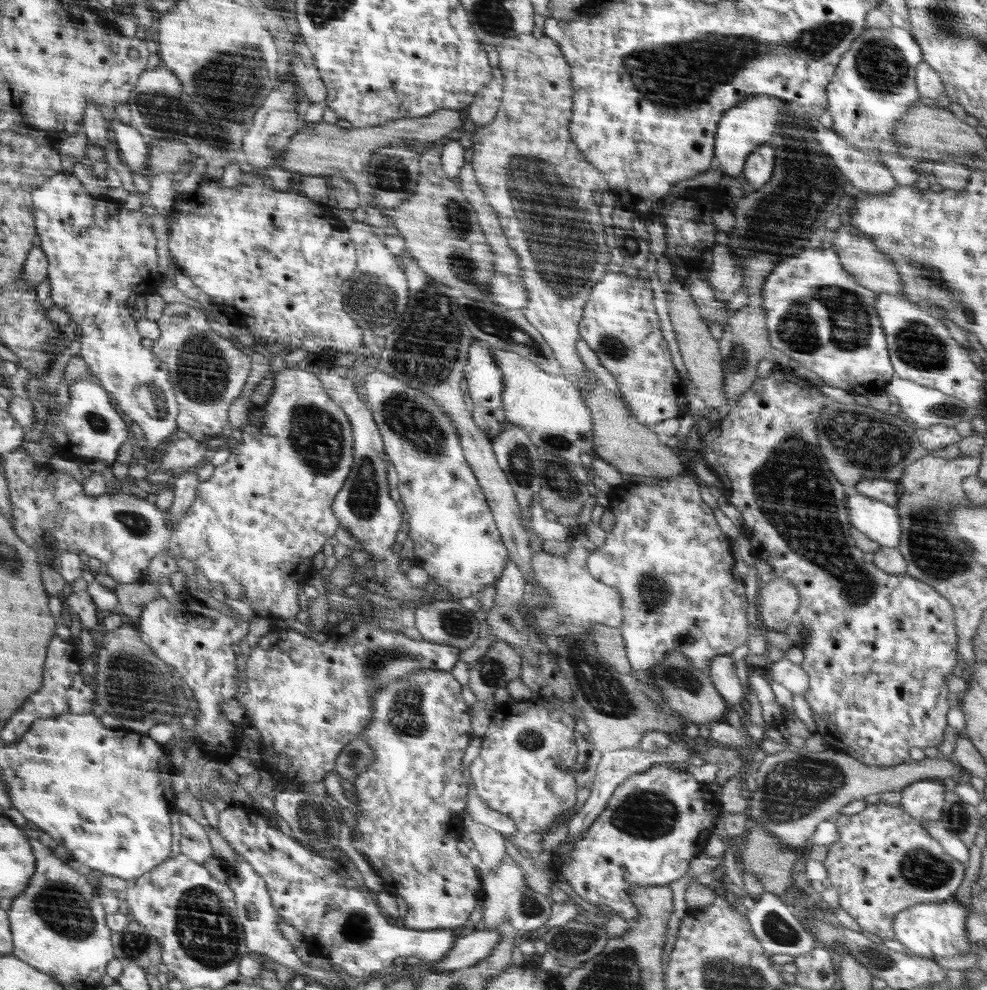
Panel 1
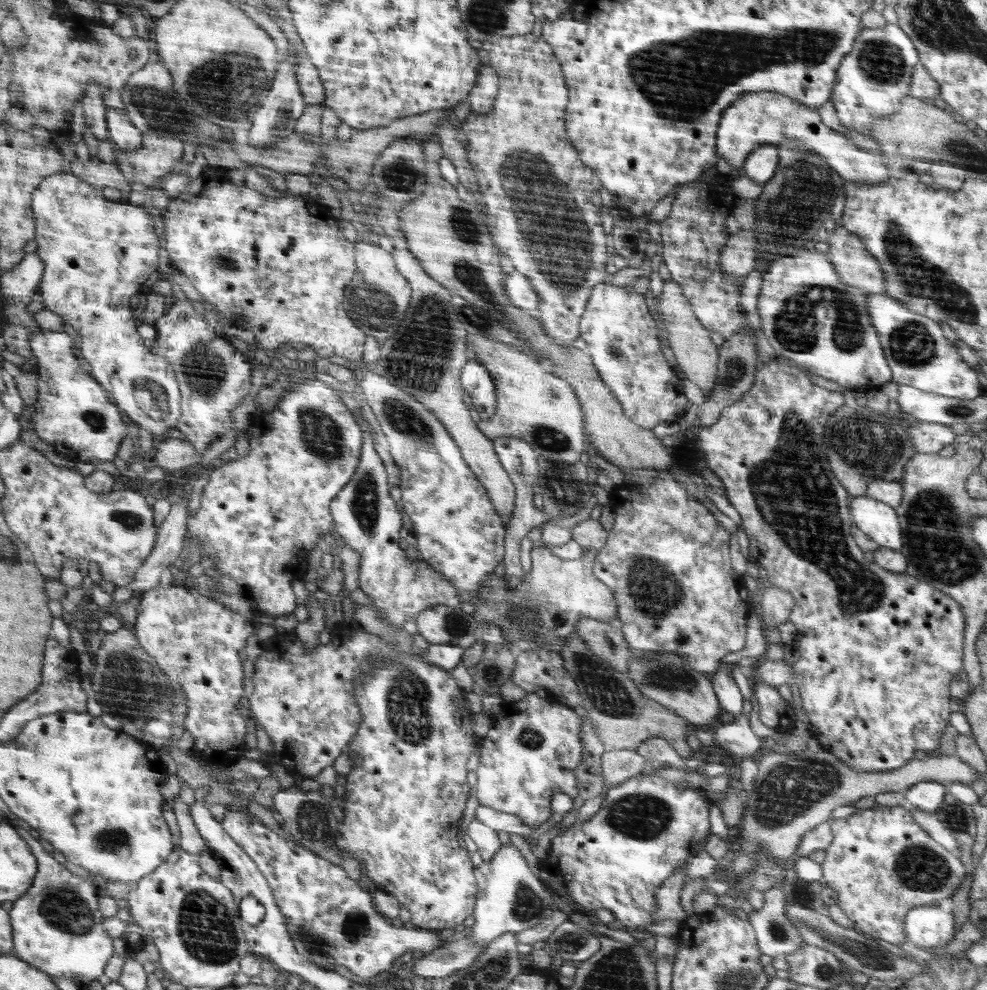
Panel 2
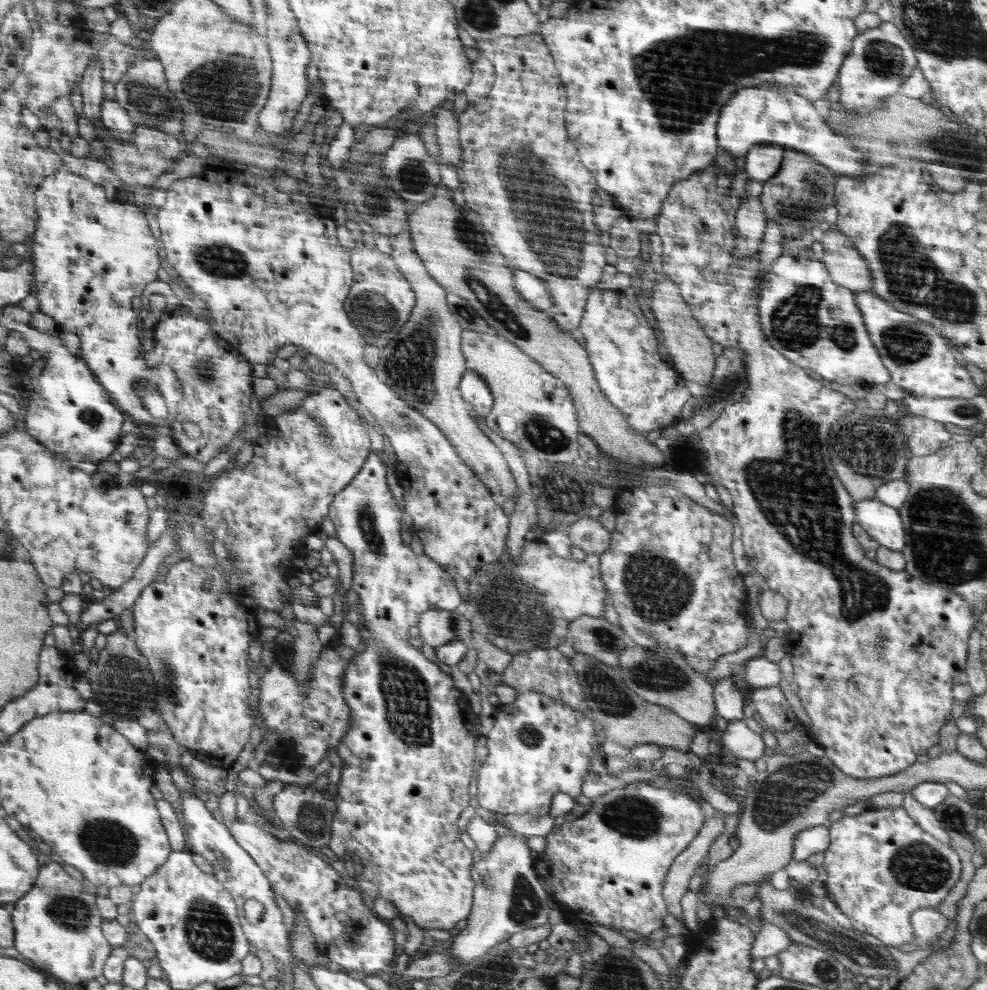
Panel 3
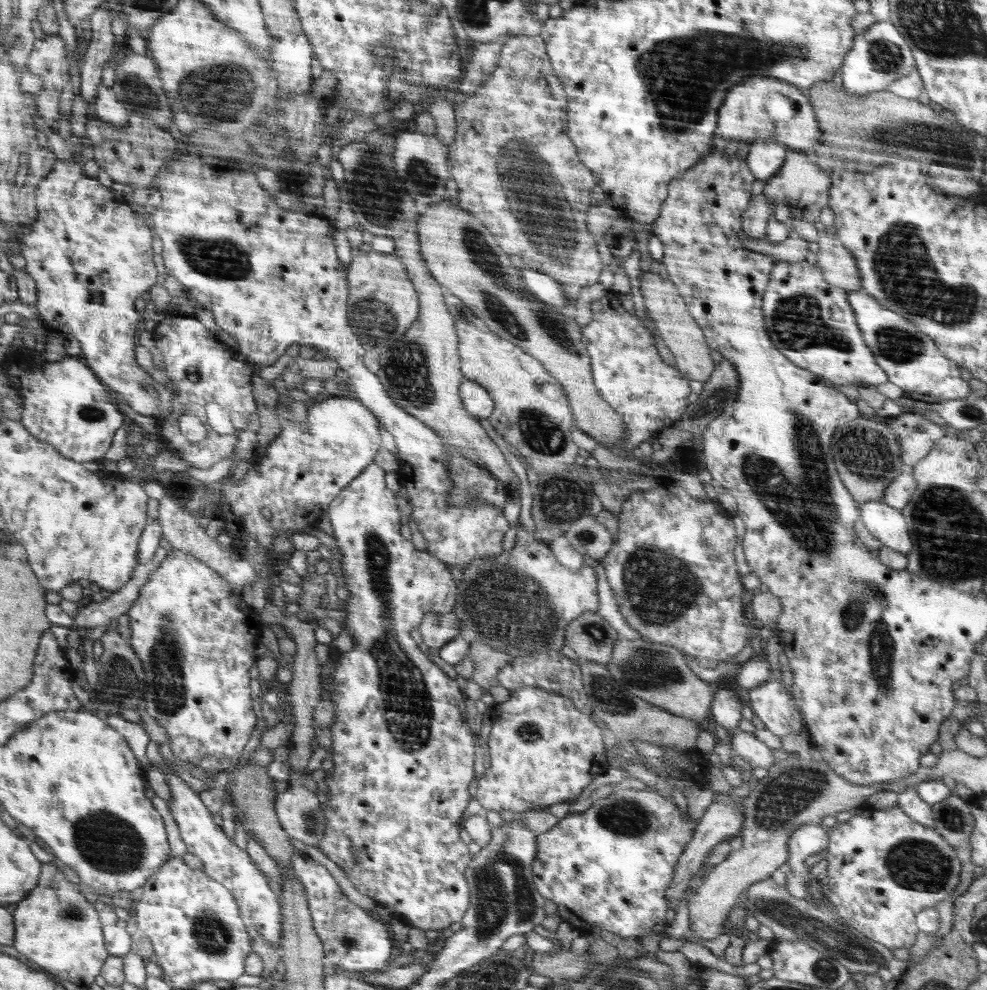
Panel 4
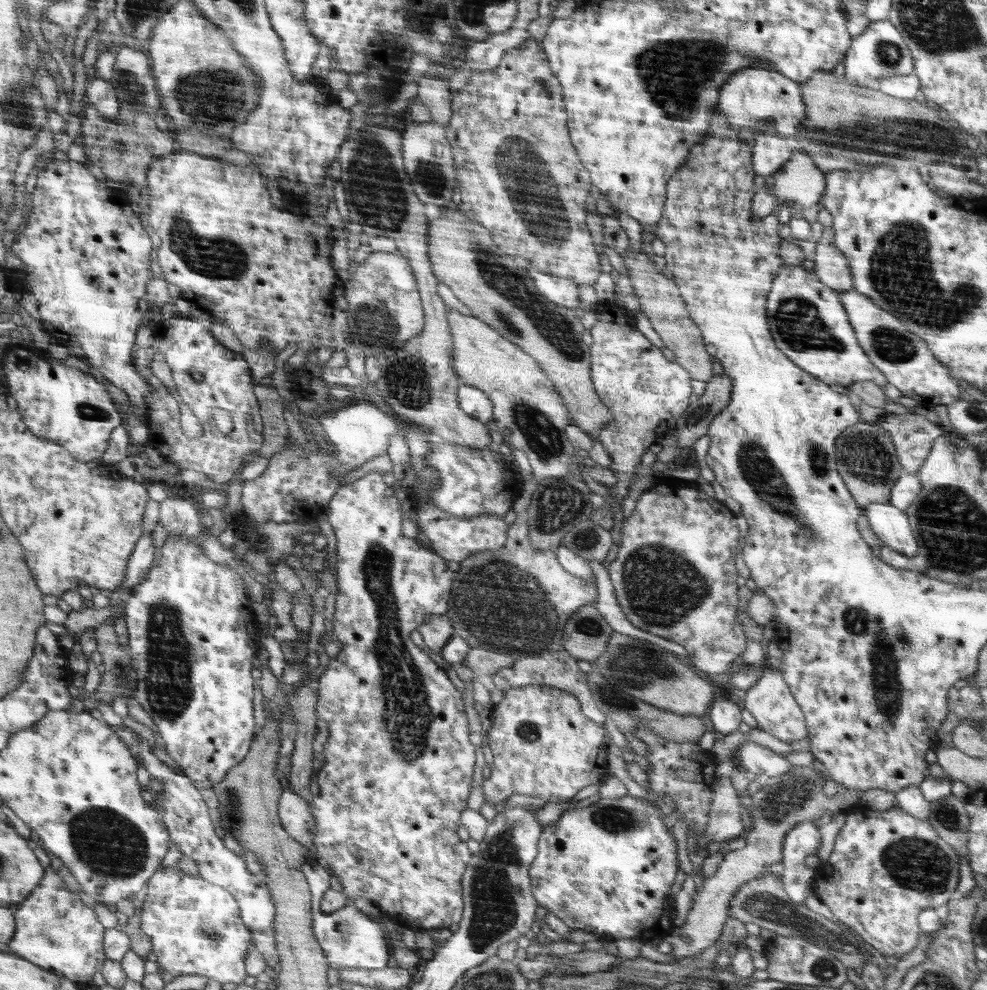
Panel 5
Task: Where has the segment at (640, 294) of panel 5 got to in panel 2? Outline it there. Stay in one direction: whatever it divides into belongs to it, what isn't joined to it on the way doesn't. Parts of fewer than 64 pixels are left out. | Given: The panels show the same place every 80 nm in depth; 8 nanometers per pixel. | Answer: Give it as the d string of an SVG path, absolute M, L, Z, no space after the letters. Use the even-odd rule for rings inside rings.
M664 281L662 294L657 300L657 310L659 310L659 314L665 322L668 342L674 352L677 366L686 374L688 380L701 388L704 396L708 396L718 382L717 368L720 360L720 349L713 344L710 337L711 332L698 322L698 319L694 316L692 305L689 300L686 300L684 293L681 291L681 286L678 286L677 282Z

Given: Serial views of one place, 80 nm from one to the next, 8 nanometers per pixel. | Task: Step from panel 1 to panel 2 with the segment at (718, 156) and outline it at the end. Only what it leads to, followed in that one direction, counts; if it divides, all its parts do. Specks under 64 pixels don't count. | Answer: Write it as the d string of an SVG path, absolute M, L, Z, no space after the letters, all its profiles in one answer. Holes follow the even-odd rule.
M756 91L742 95L723 112L720 126L717 128L718 156L734 168L734 174L737 174L742 162L745 162L758 147L778 145L786 141L806 144L806 148L812 148L824 160L828 160L833 169L846 181L880 184L890 178L889 169L882 157L858 148L844 134L824 125L818 110L811 109L784 94Z

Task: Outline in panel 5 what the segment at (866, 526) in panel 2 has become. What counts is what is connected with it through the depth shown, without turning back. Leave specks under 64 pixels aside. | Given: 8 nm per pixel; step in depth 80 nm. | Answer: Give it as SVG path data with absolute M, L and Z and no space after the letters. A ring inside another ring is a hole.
M872 503L866 508L870 528L884 545L901 552L908 558L916 556L917 540L914 538L907 514L892 504Z

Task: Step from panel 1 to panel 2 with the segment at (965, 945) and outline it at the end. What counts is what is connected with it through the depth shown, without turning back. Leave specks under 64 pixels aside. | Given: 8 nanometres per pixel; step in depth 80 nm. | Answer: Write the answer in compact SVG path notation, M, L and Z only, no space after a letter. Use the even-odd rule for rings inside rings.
M922 905L908 911L904 919L907 942L922 948L940 948L954 937L954 916L938 905Z

